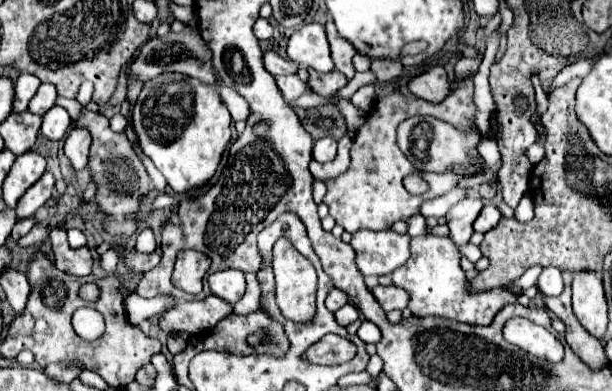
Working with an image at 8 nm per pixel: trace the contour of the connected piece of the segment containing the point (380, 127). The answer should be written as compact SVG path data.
M463 81L455 93L451 93L443 103L427 103L423 99L417 99L413 95L405 97L399 93L385 95L375 103L375 107L369 113L367 123L355 133L353 147L351 147L351 167L347 173L339 175L337 179L327 181L327 195L325 203L329 207L329 215L335 219L337 225L341 225L347 233L357 233L361 229L389 229L395 221L407 219L415 213L419 213L419 205L427 199L439 197L447 191L451 191L461 178L470 177L475 168L461 166L459 171L449 175L425 175L425 181L429 183L427 193L423 195L411 195L403 187L403 179L413 173L413 165L405 155L401 155L397 143L395 143L395 131L397 125L413 115L433 115L437 119L445 119L449 123L455 123L455 127L461 129L473 129L477 127L473 123L475 105L473 105L473 83Z

